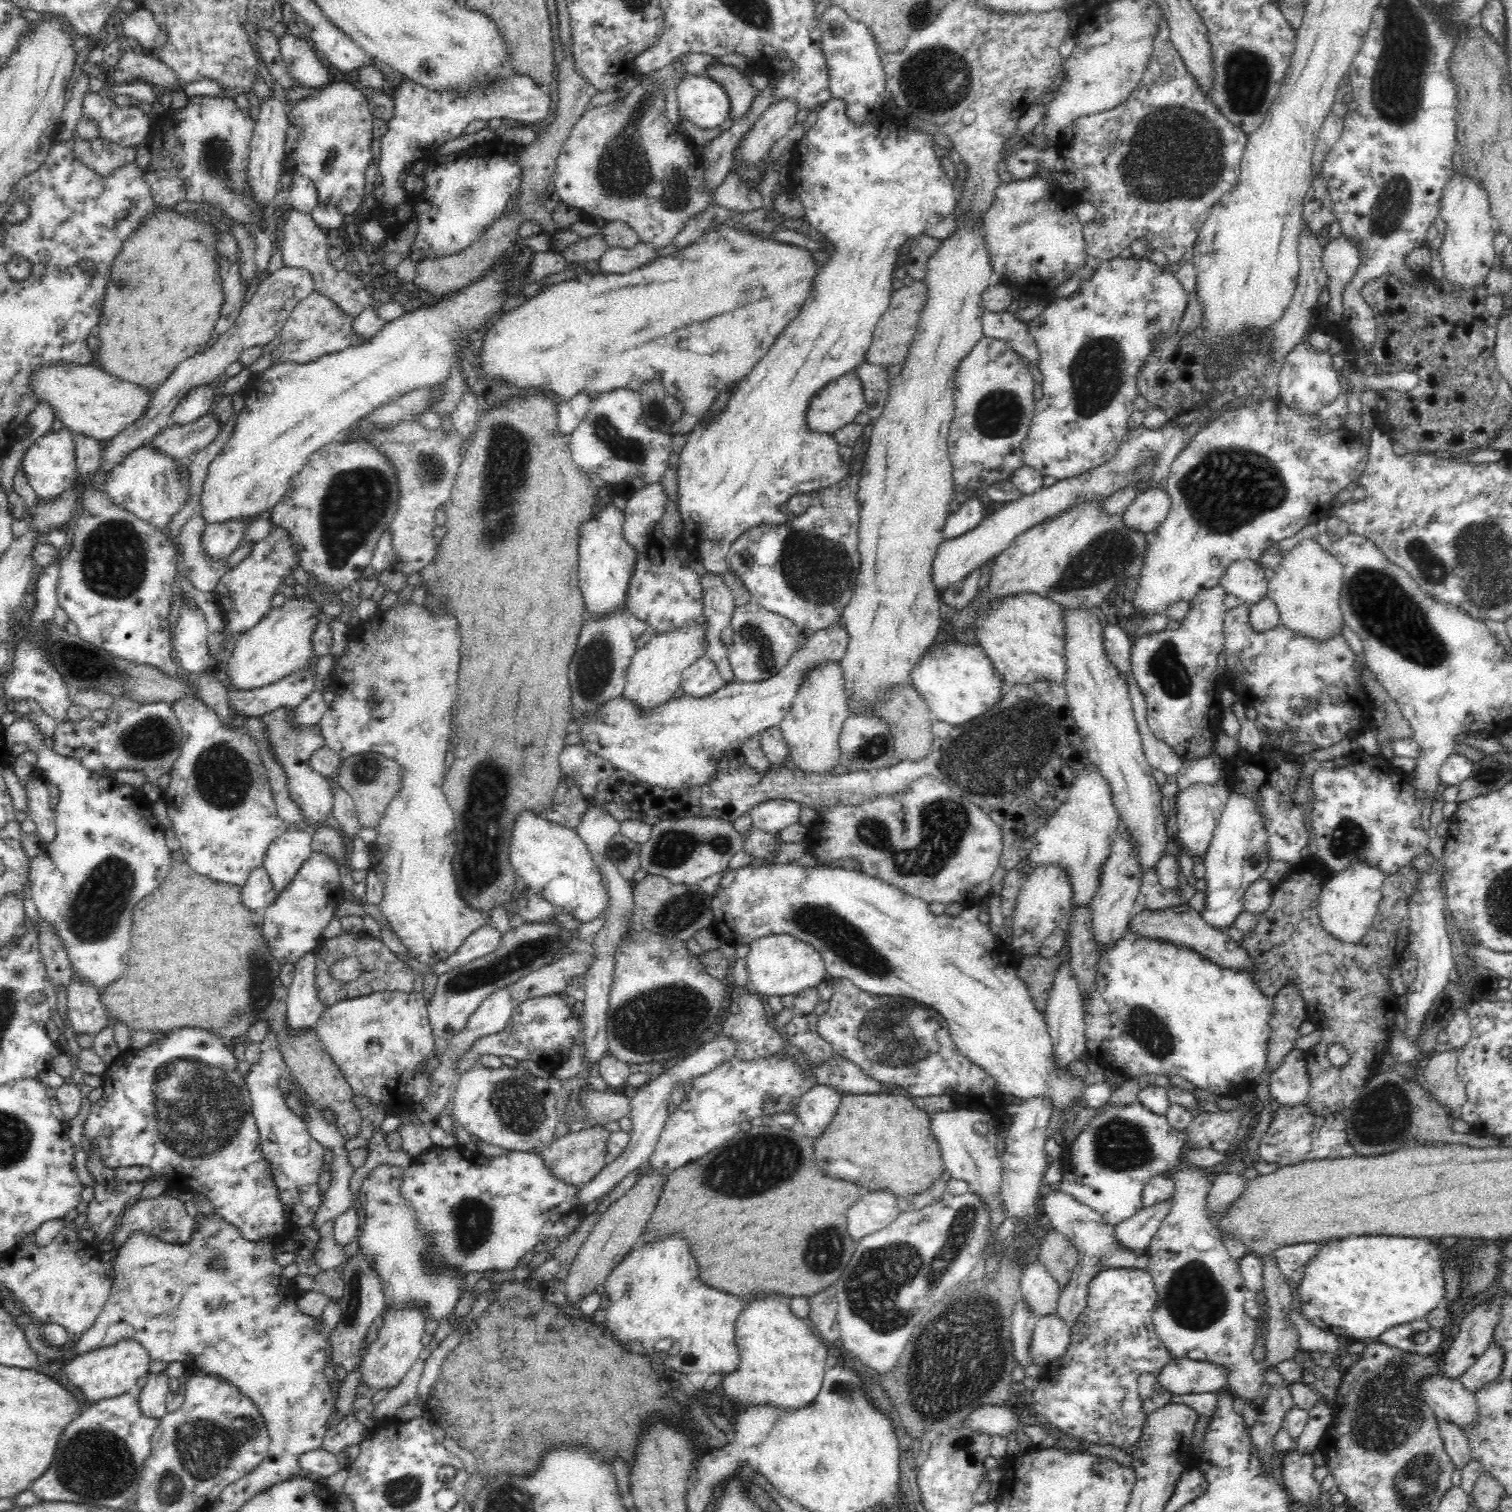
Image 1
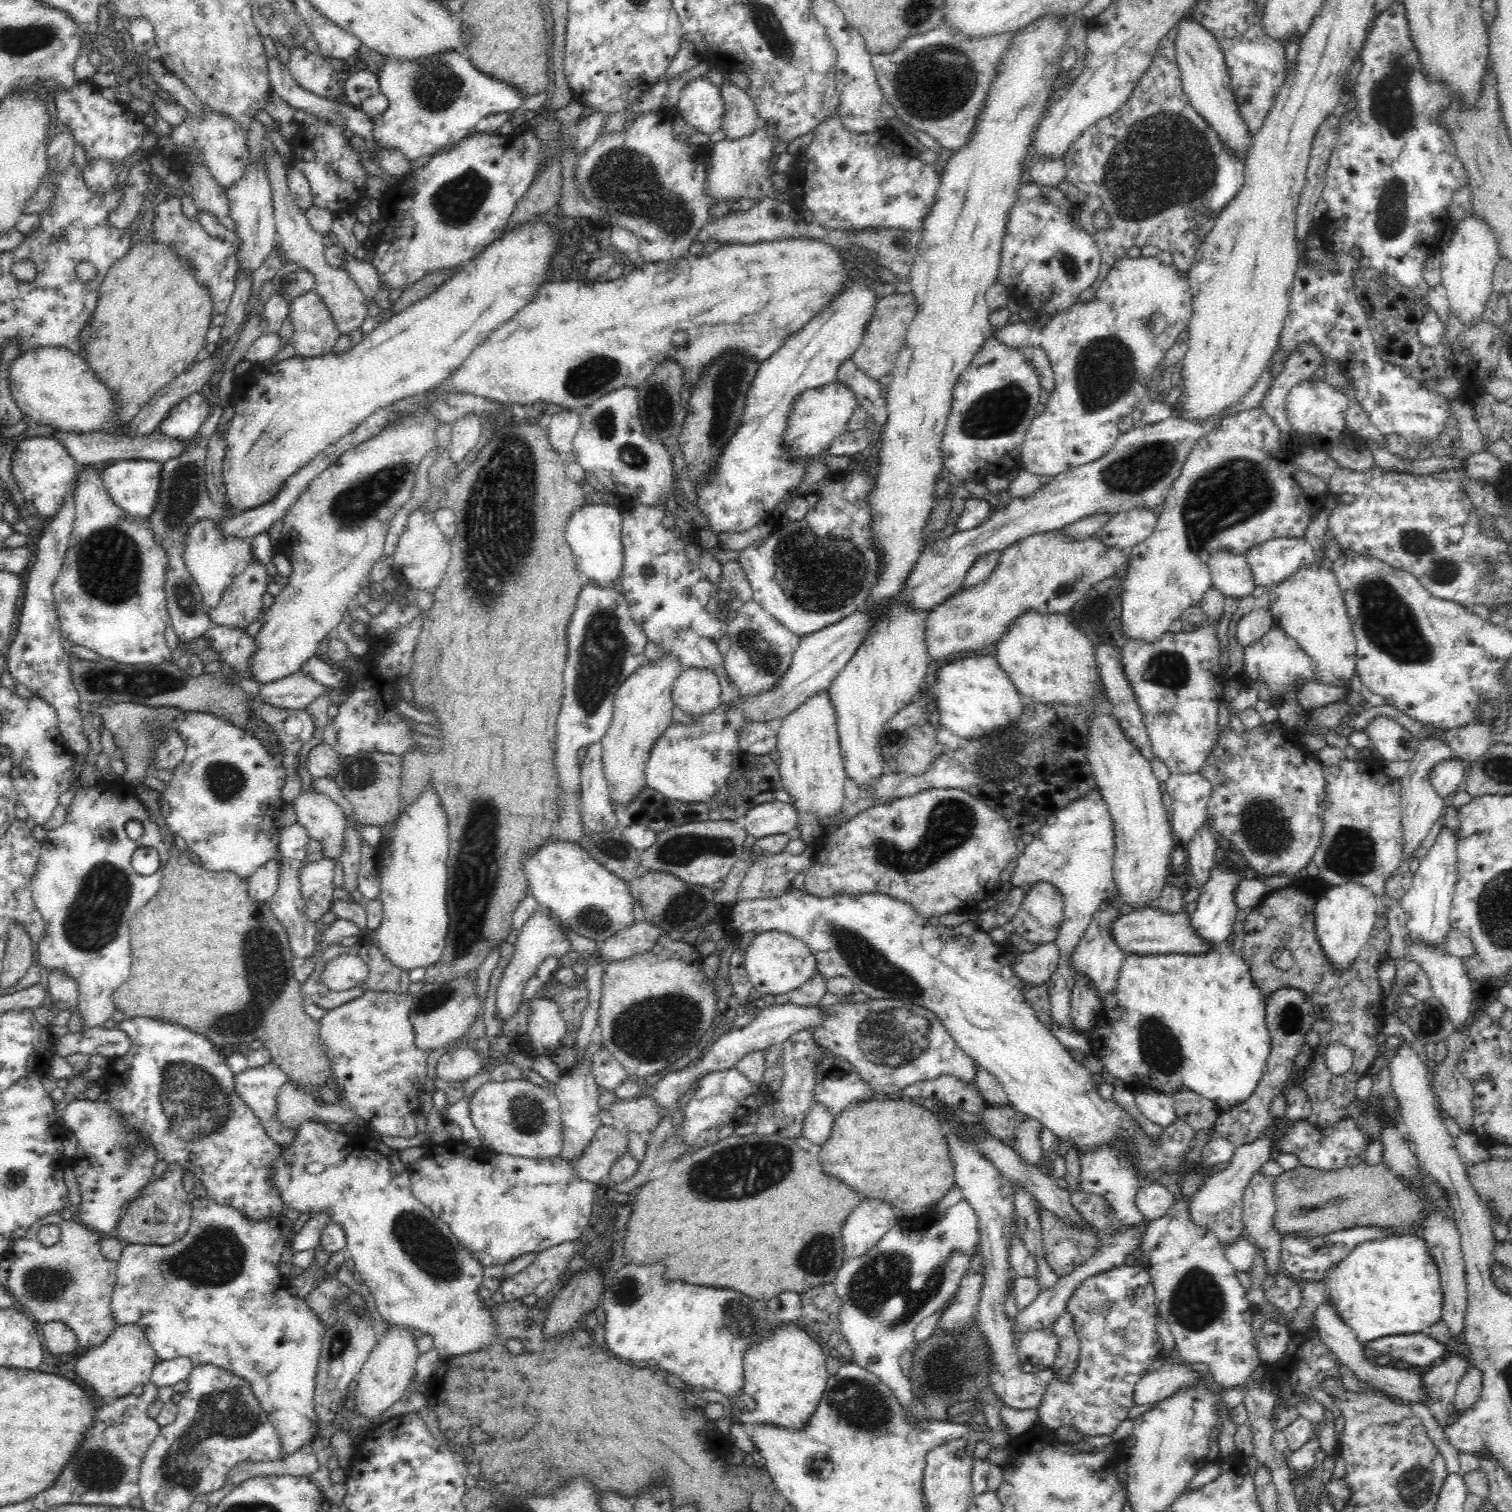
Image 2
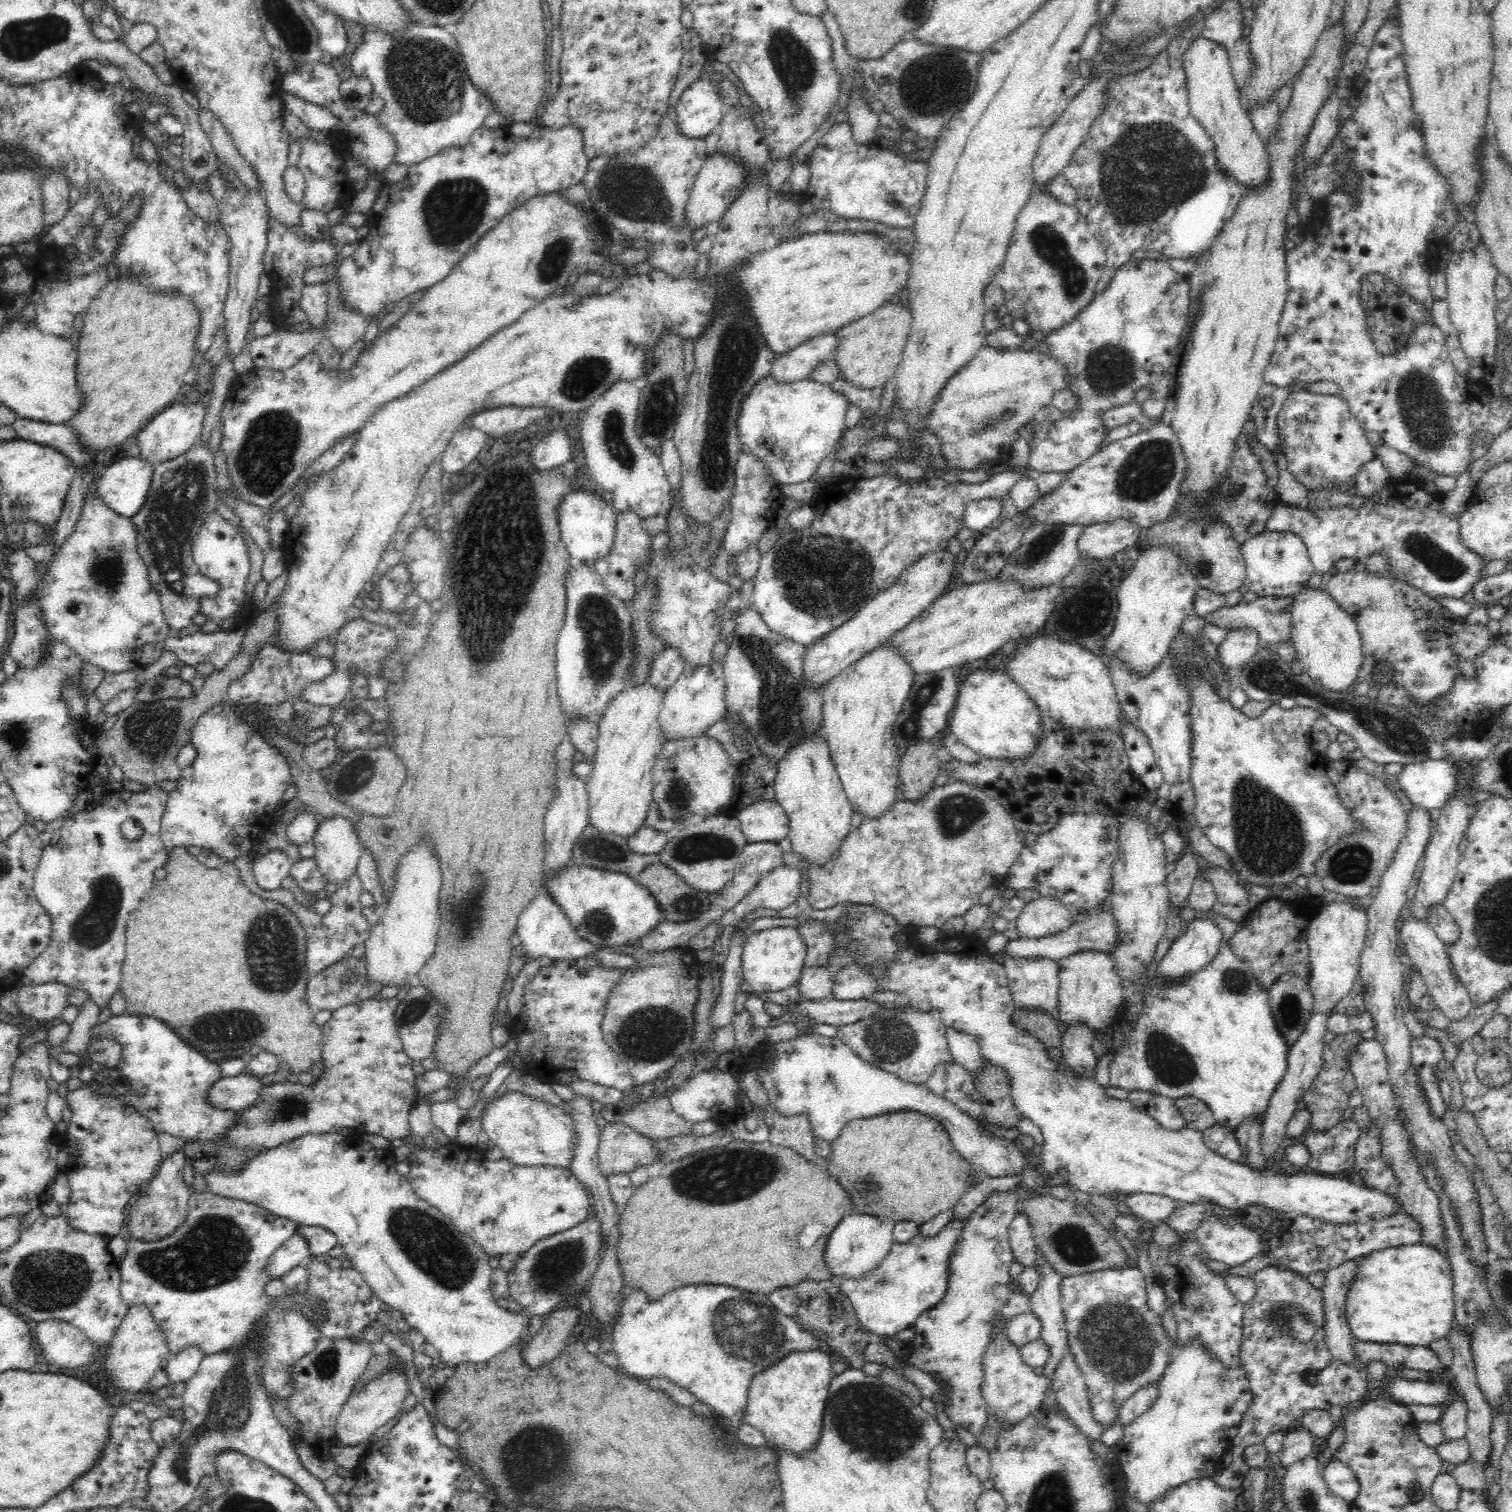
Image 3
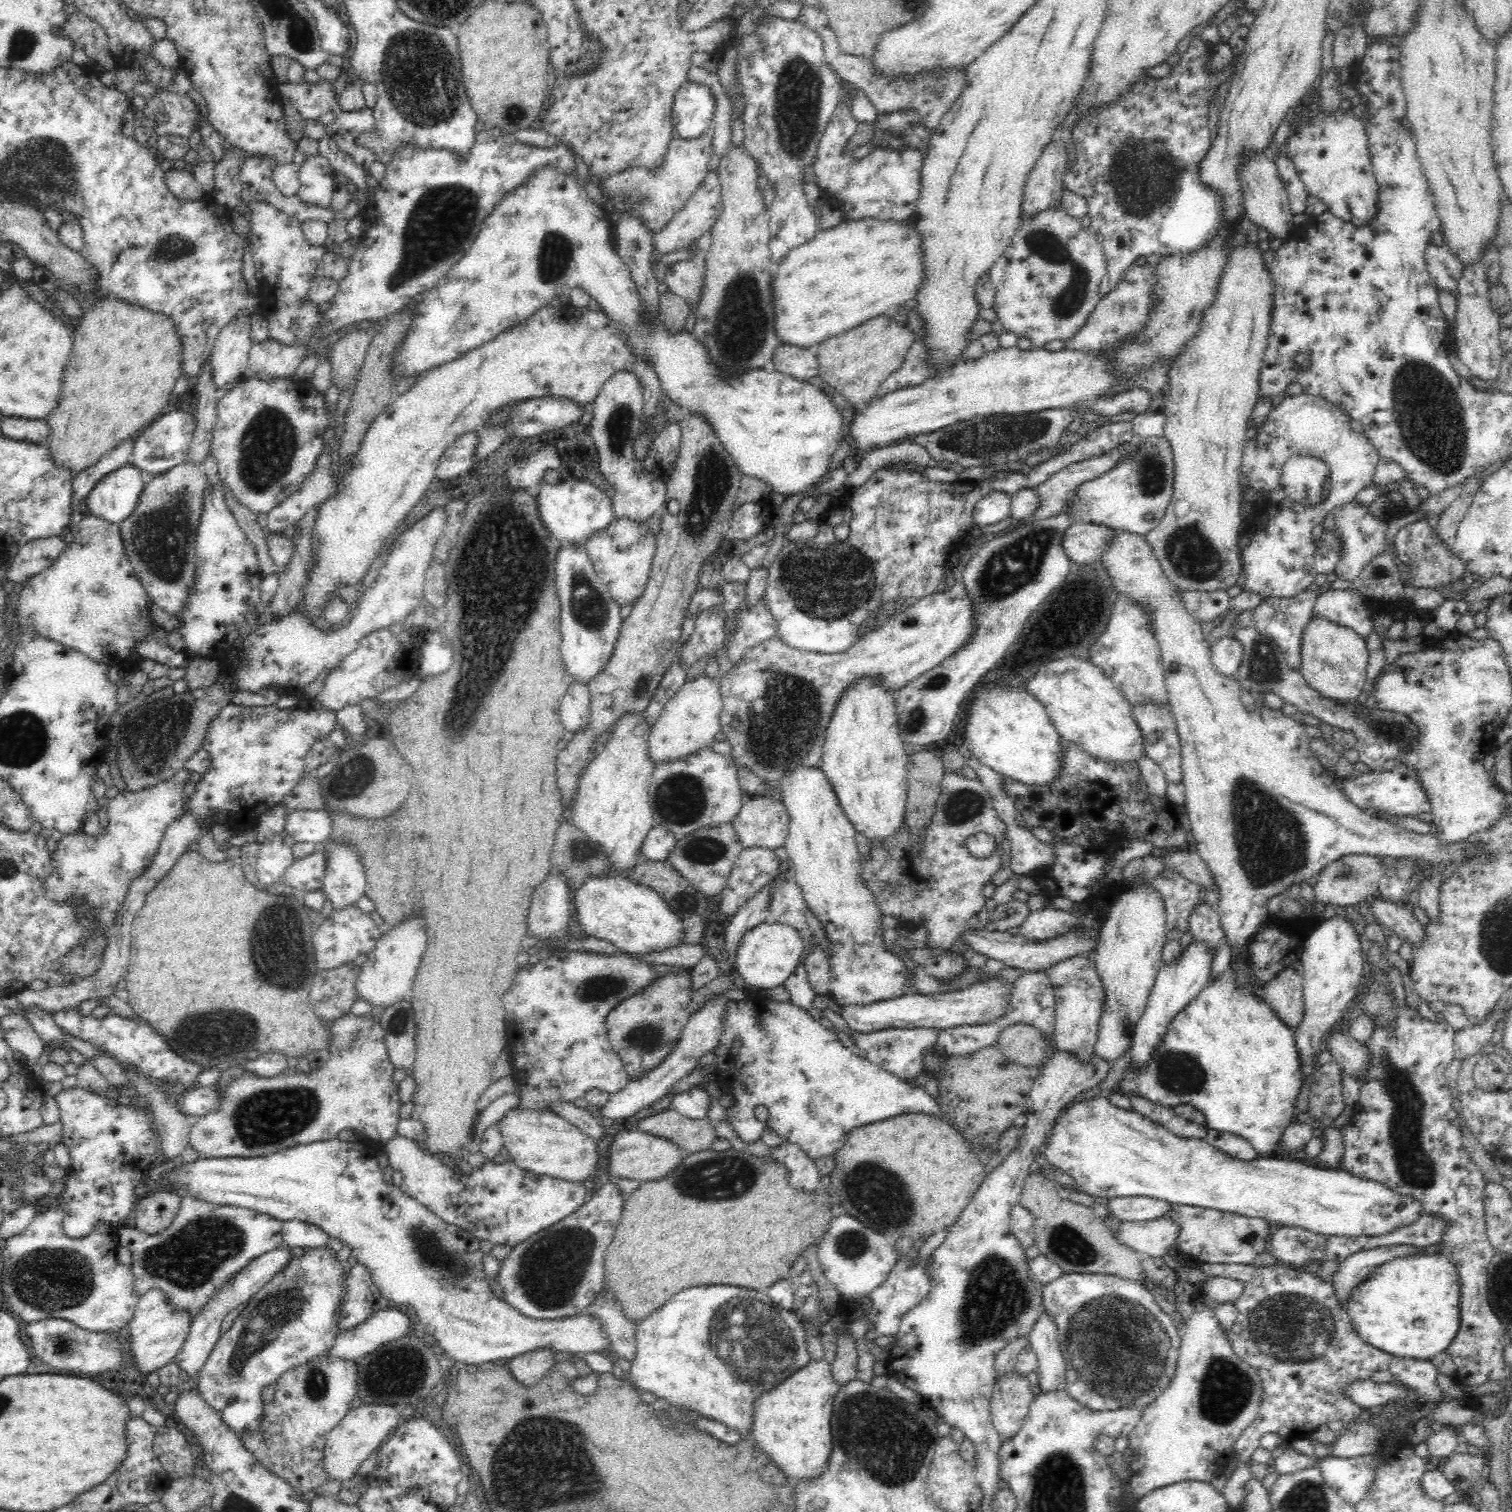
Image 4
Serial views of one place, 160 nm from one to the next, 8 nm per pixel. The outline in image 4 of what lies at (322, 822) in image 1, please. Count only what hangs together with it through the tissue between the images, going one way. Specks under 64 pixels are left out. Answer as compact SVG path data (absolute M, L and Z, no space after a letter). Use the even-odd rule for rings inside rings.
M332 840L320 846L327 852L326 870L323 883L320 888L326 900L330 901L333 910L345 909L346 907L356 905L358 899L365 895L366 877L360 857L356 855L356 850L352 847L344 847L340 843L334 843Z

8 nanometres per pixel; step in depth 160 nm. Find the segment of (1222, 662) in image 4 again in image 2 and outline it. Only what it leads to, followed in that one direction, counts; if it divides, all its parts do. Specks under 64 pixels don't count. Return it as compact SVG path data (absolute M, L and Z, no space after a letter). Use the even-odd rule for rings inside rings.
M1258 608L1245 614L1237 623L1236 640L1243 650L1254 646L1268 632L1275 623L1272 622L1271 612L1268 609Z

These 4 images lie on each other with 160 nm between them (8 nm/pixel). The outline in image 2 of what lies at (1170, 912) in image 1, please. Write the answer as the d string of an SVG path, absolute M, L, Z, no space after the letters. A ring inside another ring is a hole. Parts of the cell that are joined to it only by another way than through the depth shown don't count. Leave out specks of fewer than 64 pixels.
M1142 909L1141 911L1132 911L1129 914L1119 916L1116 920L1112 920L1110 927L1110 937L1114 939L1114 943L1125 952L1134 956L1156 956L1163 954L1206 954L1211 949L1219 947L1208 945L1206 941L1202 941L1196 931L1190 927L1188 921L1189 914L1185 911L1177 912L1170 915L1162 911L1162 909Z

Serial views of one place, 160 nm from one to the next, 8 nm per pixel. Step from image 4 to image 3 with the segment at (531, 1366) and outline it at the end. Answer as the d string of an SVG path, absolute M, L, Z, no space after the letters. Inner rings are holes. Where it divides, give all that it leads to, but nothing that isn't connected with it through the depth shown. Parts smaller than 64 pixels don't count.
M563 1306L551 1312L541 1325L541 1330L524 1344L522 1361L528 1368L552 1362L566 1348L572 1329L577 1324L580 1311Z

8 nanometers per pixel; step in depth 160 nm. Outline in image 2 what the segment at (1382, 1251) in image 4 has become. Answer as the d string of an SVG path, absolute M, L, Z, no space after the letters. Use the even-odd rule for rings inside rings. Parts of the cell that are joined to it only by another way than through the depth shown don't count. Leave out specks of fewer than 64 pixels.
M1326 1295L1327 1300L1324 1300L1323 1304L1317 1306L1315 1313L1313 1315L1314 1325L1317 1327L1317 1332L1319 1339L1328 1347L1328 1350L1332 1352L1334 1358L1339 1362L1339 1364L1344 1365L1346 1368L1350 1369L1358 1380L1364 1381L1368 1386L1376 1388L1378 1391L1383 1391L1389 1396L1405 1400L1405 1402L1424 1402L1422 1399L1422 1379L1420 1379L1419 1374L1415 1374L1405 1367L1395 1367L1395 1366L1381 1366L1379 1367L1377 1363L1373 1362L1373 1359L1365 1354L1365 1348L1363 1344L1357 1339L1356 1333L1340 1318L1339 1312L1328 1301L1328 1295Z

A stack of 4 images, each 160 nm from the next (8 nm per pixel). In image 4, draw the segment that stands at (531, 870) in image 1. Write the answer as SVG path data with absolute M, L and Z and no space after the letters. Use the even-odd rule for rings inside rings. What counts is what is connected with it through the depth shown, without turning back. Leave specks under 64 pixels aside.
M591 877L575 892L575 914L585 936L611 942L628 955L651 955L662 953L668 948L676 948L683 942L683 932L687 929L683 920L670 910L667 902L646 885L632 882L626 877Z

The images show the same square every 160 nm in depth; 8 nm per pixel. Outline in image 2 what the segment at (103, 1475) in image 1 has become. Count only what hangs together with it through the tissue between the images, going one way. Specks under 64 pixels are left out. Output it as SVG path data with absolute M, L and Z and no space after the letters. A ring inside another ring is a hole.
M148 1381L140 1397L124 1395L100 1408L95 1414L92 1430L86 1434L72 1462L62 1470L56 1484L32 1499L34 1509L50 1510L71 1504L126 1506L132 1498L139 1496L140 1467L146 1451L161 1430L147 1413L157 1394L158 1387Z

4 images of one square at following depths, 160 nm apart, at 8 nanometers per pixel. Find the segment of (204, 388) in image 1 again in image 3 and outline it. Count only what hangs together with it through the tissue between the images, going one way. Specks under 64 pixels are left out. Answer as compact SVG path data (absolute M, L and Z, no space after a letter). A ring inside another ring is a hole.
M179 400L166 407L136 435L139 447L138 457L154 466L188 452L199 441L204 414L206 414L206 407L201 401L187 403Z

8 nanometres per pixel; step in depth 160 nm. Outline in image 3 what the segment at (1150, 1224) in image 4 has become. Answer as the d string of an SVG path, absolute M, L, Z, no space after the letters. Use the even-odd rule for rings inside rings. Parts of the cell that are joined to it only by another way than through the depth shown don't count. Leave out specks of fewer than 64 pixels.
M1186 1203L1178 1206L1168 1218L1160 1223L1166 1223L1177 1234L1192 1232L1200 1222L1212 1214L1221 1213L1222 1207L1212 1203Z

